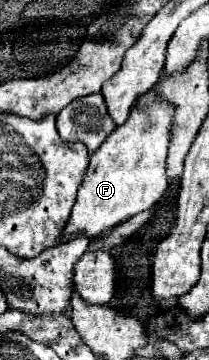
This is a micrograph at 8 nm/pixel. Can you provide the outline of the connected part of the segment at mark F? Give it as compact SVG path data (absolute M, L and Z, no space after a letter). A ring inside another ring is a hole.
M154 91L140 97L140 103L132 109L128 121L120 125L106 139L106 143L102 143L102 149L98 149L98 153L90 157L90 165L78 189L72 215L62 231L62 237L58 239L64 239L68 235L96 239L160 201L168 187L166 153L170 139L170 121L172 105L160 101Z

